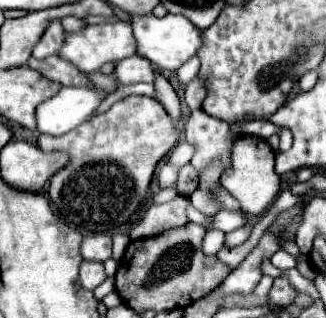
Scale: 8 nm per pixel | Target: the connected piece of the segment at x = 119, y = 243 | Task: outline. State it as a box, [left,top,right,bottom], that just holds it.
[112,234,130,260]

